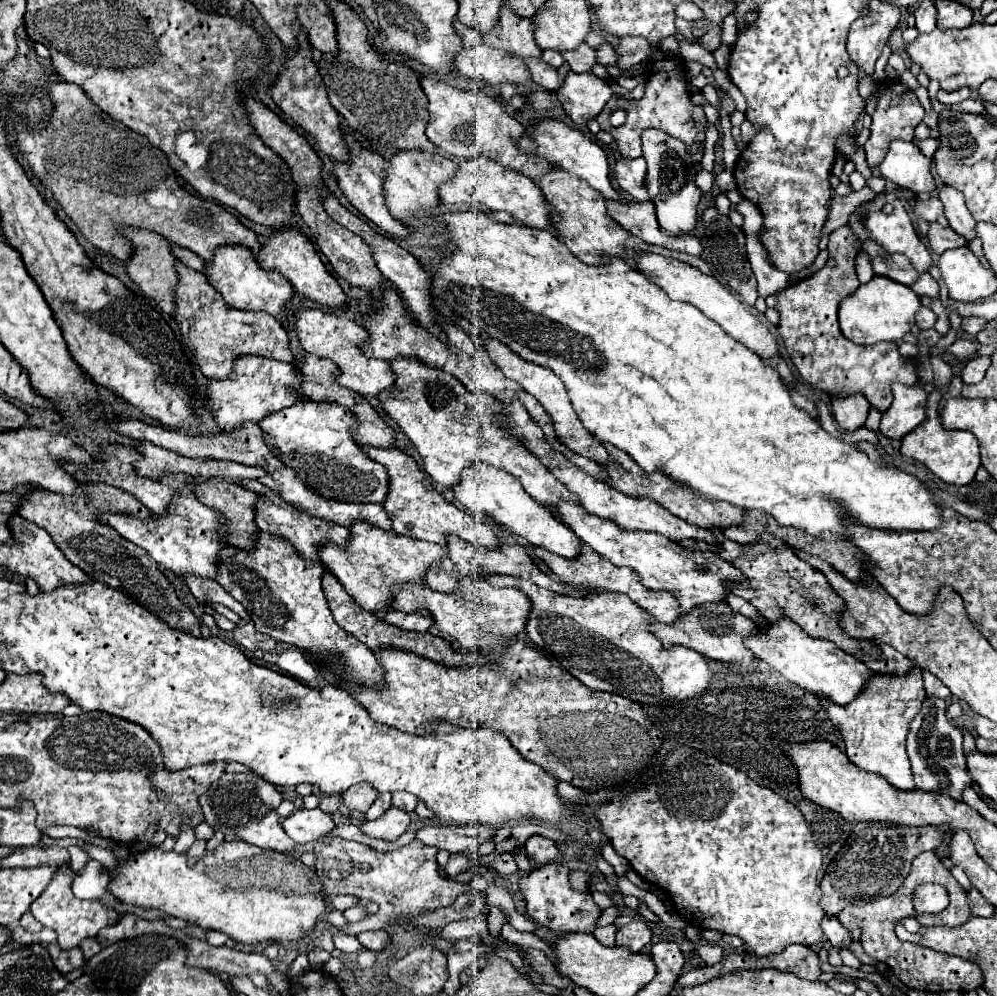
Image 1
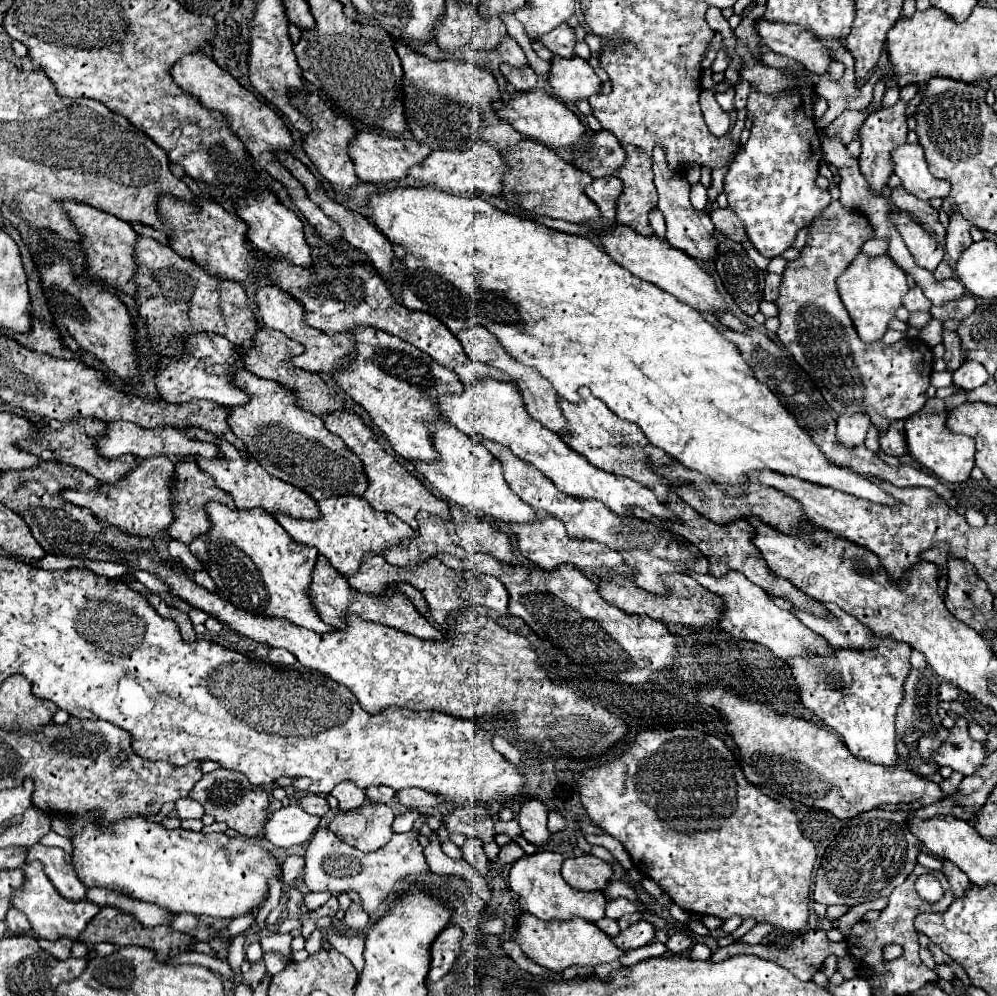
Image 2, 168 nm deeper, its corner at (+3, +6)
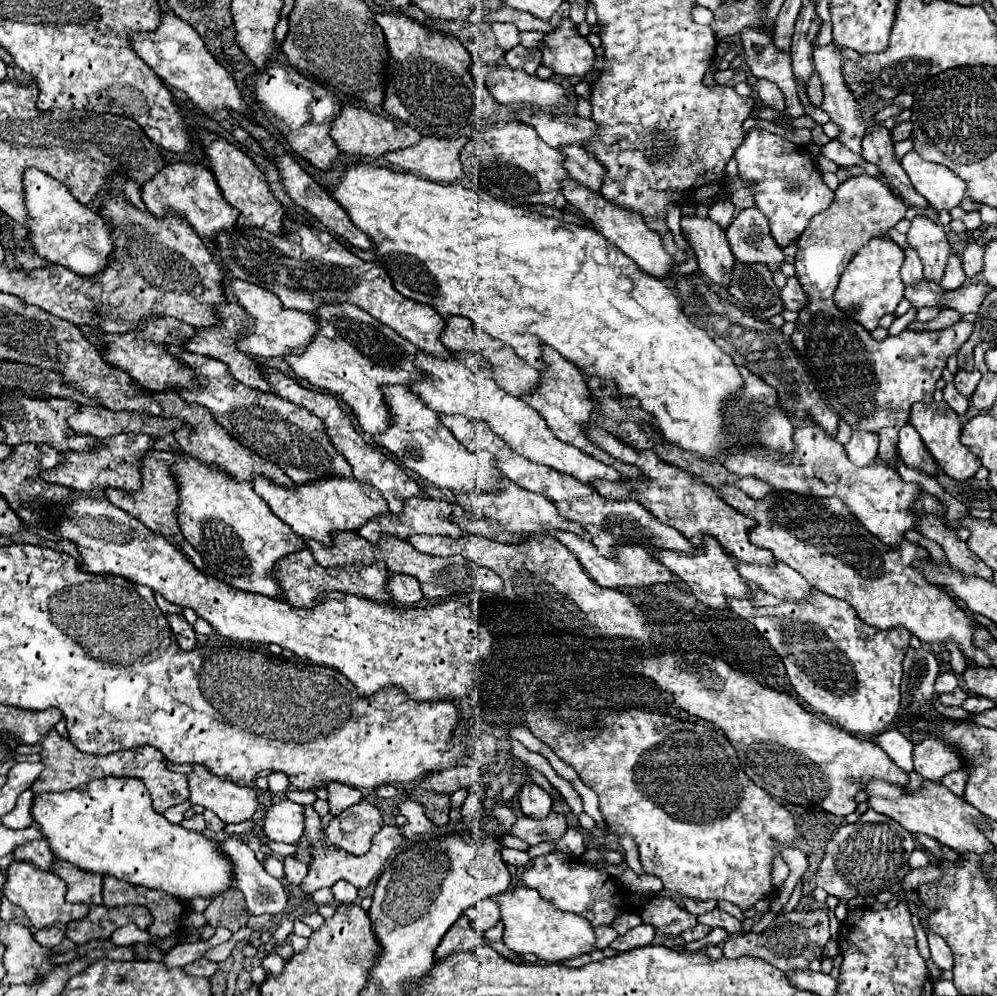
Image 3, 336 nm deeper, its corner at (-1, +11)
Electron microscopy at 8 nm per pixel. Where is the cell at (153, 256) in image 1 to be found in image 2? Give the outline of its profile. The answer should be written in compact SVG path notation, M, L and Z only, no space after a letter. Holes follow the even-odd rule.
M63 201L63 211L67 213L69 221L75 225L79 231L81 239L81 251L85 255L87 263L87 279L99 279L107 287L119 289L127 295L135 295L135 285L131 283L133 273L135 273L135 263L133 263L133 253L135 253L135 239L137 233L127 221L121 221L119 217L113 217L109 213L103 213L99 209L93 209L85 203L77 201Z

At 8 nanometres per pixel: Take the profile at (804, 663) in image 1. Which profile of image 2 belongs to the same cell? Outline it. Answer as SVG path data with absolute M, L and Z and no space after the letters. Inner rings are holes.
M729 571L725 577L713 577L713 575L695 575L693 577L697 583L701 583L707 591L715 593L717 597L723 599L723 617L719 621L721 629L739 637L739 639L747 639L753 643L761 643L765 647L769 647L779 659L787 661L791 657L803 655L805 649L827 653L829 643L823 641L823 637L819 637L817 633L813 633L811 629L807 629L795 615L785 613L783 609L779 609L771 597L757 585L753 585L745 575L741 575L739 571Z

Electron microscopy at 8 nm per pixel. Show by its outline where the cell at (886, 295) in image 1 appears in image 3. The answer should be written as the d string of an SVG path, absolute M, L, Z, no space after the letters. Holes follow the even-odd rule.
M873 238L853 256L845 272L841 274L841 280L835 292L835 304L849 318L859 322L869 332L873 332L879 326L881 316L895 312L897 304L903 300L903 282L899 276L903 260L905 260L905 254L893 240Z

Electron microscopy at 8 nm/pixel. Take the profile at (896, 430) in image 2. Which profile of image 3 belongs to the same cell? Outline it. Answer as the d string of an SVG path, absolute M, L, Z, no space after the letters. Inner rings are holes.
M907 422L901 432L899 432L899 442L897 442L897 452L903 458L903 462L911 468L921 468L927 474L935 474L937 464L933 456L927 452L925 444L921 442L919 432Z

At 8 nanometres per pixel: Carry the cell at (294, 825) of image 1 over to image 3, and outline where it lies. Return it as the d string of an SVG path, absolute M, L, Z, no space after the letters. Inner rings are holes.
M291 800L277 802L267 808L263 830L275 842L295 844L301 840L305 822L303 822L303 804L295 804Z

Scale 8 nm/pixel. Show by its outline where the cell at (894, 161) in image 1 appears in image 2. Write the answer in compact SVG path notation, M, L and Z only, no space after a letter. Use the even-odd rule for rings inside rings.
M905 143L899 149L895 149L893 161L895 161L895 175L901 179L905 191L909 191L911 195L923 201L929 201L933 197L945 199L949 195L951 185L929 173L919 143L917 145Z

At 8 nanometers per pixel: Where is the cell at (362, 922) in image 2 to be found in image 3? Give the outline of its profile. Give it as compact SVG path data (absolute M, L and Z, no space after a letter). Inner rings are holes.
M339 880L333 886L333 894L335 894L335 900L341 904L355 904L359 898L359 890L353 884L349 884L347 880Z

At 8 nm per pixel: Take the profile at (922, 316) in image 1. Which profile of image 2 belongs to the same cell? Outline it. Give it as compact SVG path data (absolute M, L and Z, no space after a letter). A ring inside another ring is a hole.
M913 287L907 291L907 295L903 297L903 305L909 311L929 311L931 301L927 301L927 297L923 295L923 291L919 287Z

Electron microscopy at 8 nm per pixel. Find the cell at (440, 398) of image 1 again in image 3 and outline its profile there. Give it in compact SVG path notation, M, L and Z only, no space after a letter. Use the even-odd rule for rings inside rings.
M323 304L315 318L321 324L319 334L301 356L287 356L285 362L309 384L339 394L353 408L367 434L387 430L391 416L387 416L387 404L383 404L383 386L423 382L427 376L413 362L421 348L353 304Z

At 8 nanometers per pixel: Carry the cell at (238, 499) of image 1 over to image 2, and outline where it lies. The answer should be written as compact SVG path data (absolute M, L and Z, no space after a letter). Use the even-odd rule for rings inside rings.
M181 461L181 463L177 463L177 465L175 465L175 485L173 485L173 489L171 489L171 509L173 509L175 519L173 519L173 523L167 527L165 533L167 533L171 539L177 539L177 541L181 541L181 543L185 543L185 545L189 545L189 543L193 541L193 537L205 533L205 531L209 529L207 517L205 517L205 509L203 509L203 505L205 505L207 501L221 501L221 503L225 503L227 507L235 507L233 501L231 501L231 497L229 497L223 489L219 489L219 487L215 485L213 477L211 477L209 473L205 473L203 469L199 469L195 461Z

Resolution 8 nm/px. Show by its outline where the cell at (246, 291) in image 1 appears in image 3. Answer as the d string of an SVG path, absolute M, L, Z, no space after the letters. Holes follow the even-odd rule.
M183 162L167 164L159 174L155 174L153 180L149 180L141 188L141 192L145 206L155 218L163 218L169 212L177 212L207 242L215 242L221 230L231 230L237 226L239 212L235 212L235 208L231 208L231 204L223 200L215 176L203 164L183 164Z

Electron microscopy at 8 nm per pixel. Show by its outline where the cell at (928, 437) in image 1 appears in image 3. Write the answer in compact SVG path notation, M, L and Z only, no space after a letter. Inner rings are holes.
M945 400L931 402L931 404L921 404L921 402L913 404L909 422L921 434L921 440L923 440L925 448L931 452L931 456L935 458L935 462L939 464L939 468L947 476L951 476L955 480L967 480L967 478L971 478L981 468L979 458L965 444L961 444L961 440L959 440L959 436L961 436L959 414Z

